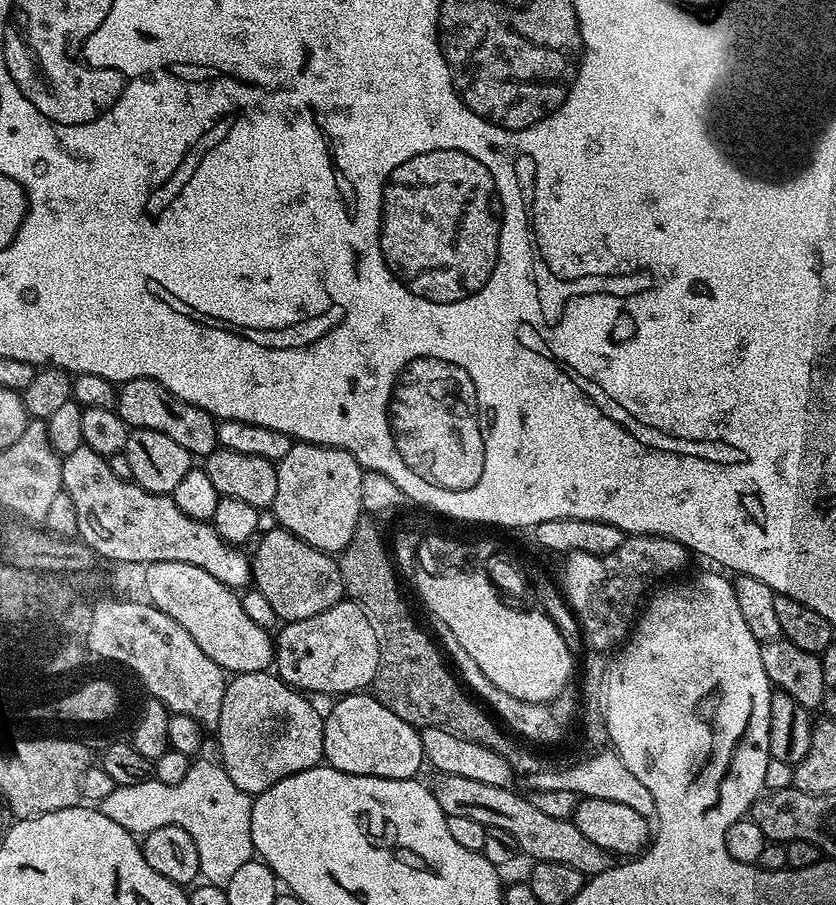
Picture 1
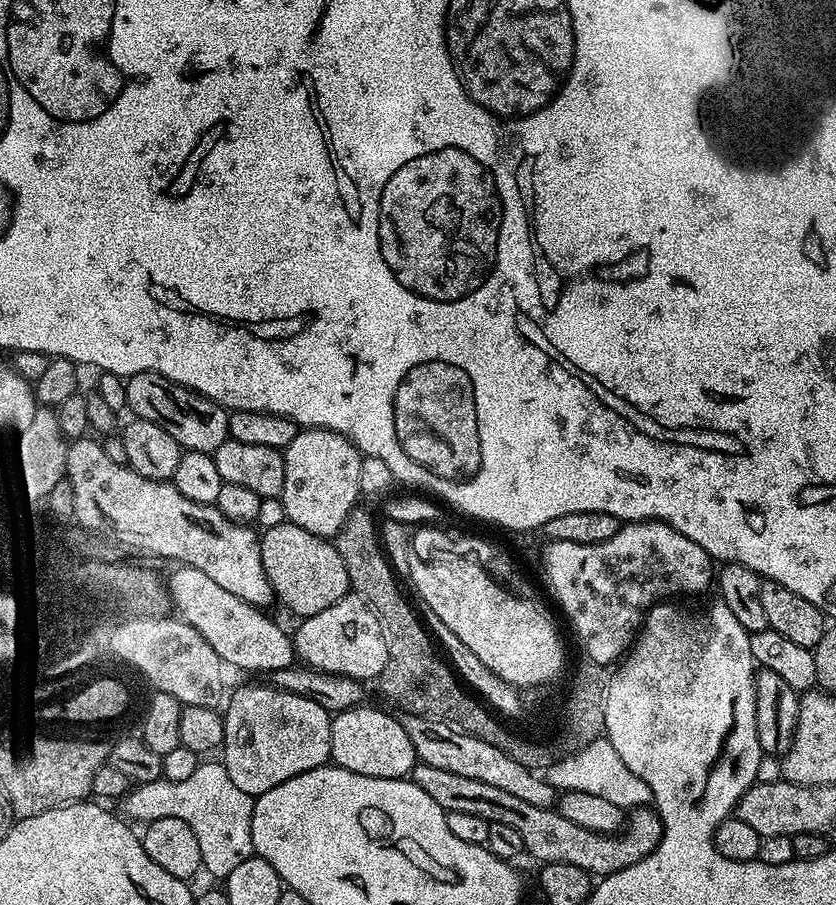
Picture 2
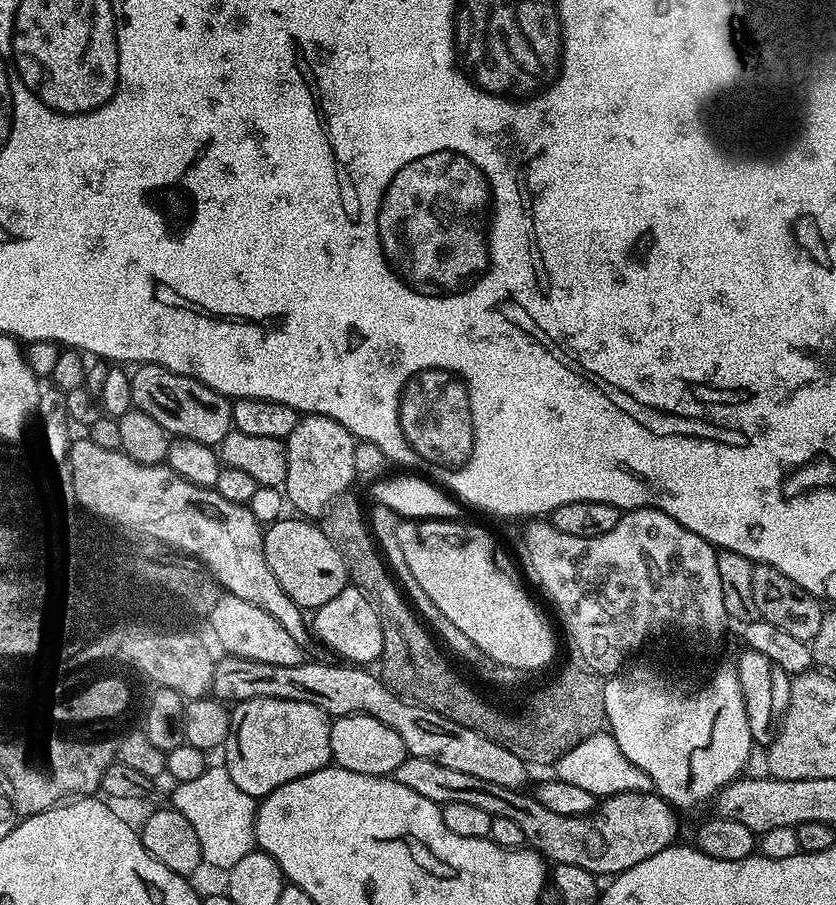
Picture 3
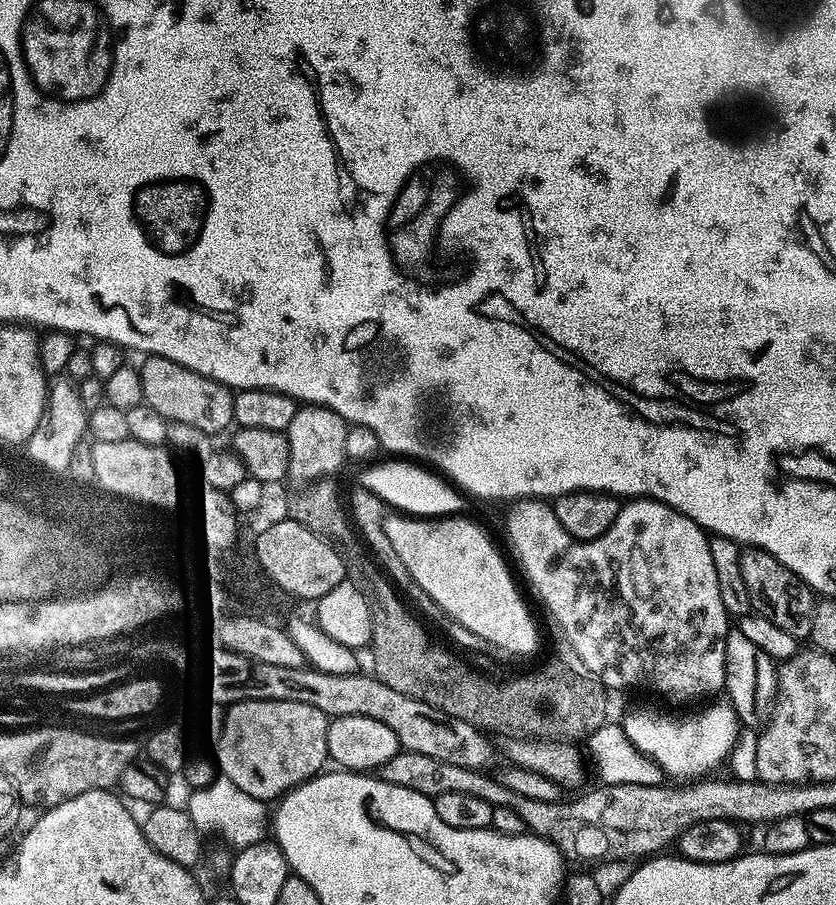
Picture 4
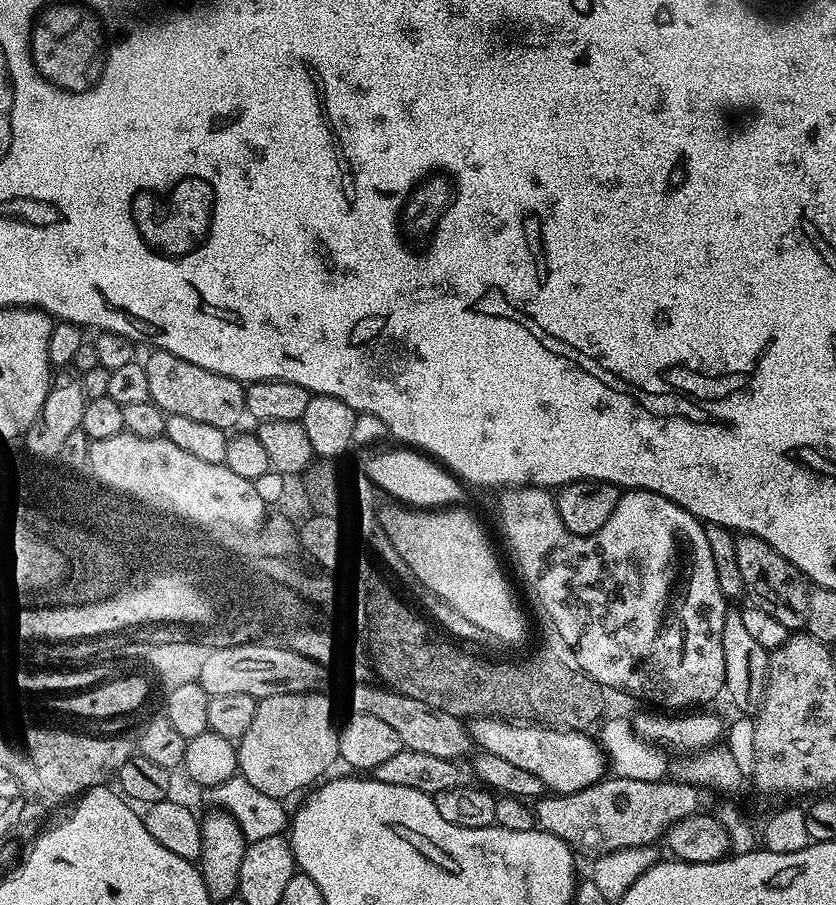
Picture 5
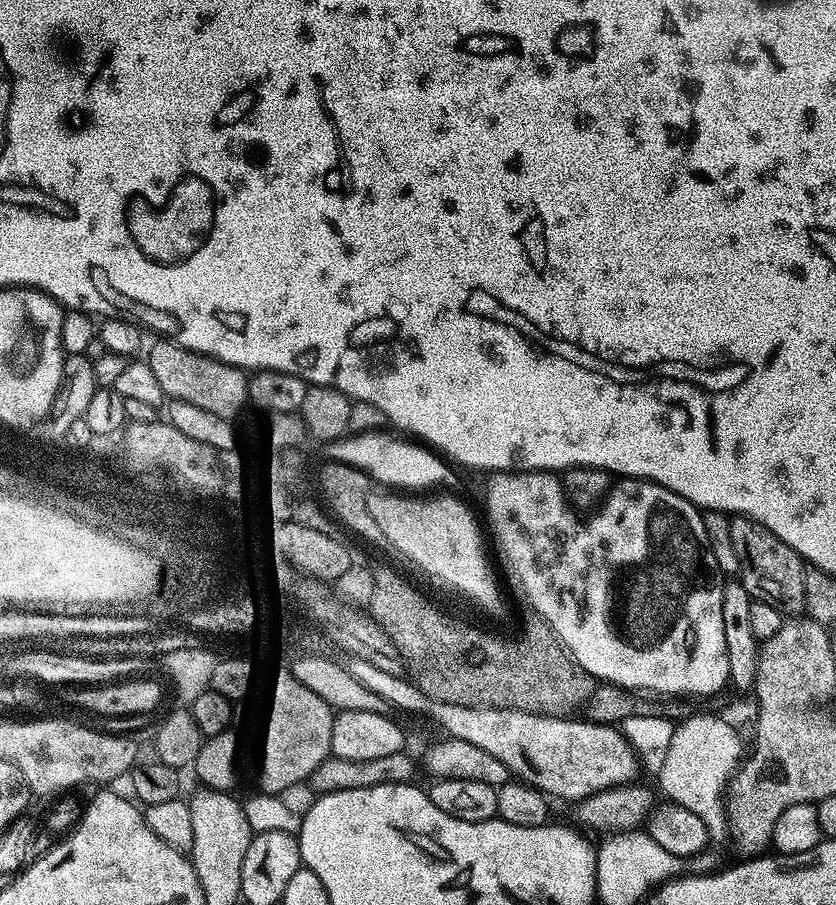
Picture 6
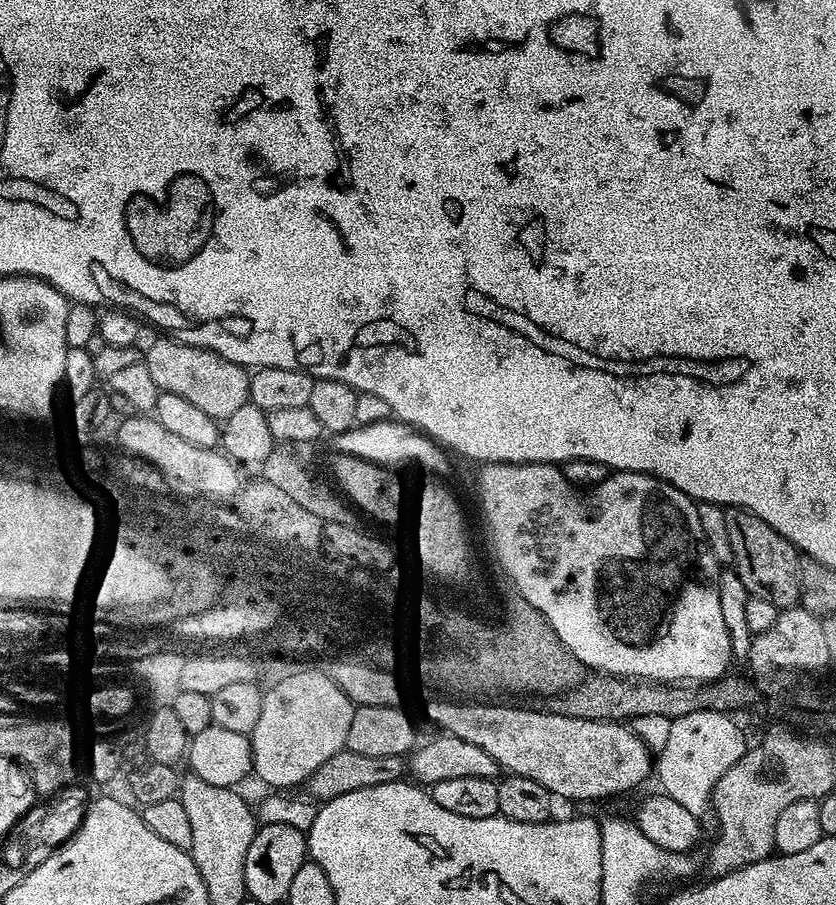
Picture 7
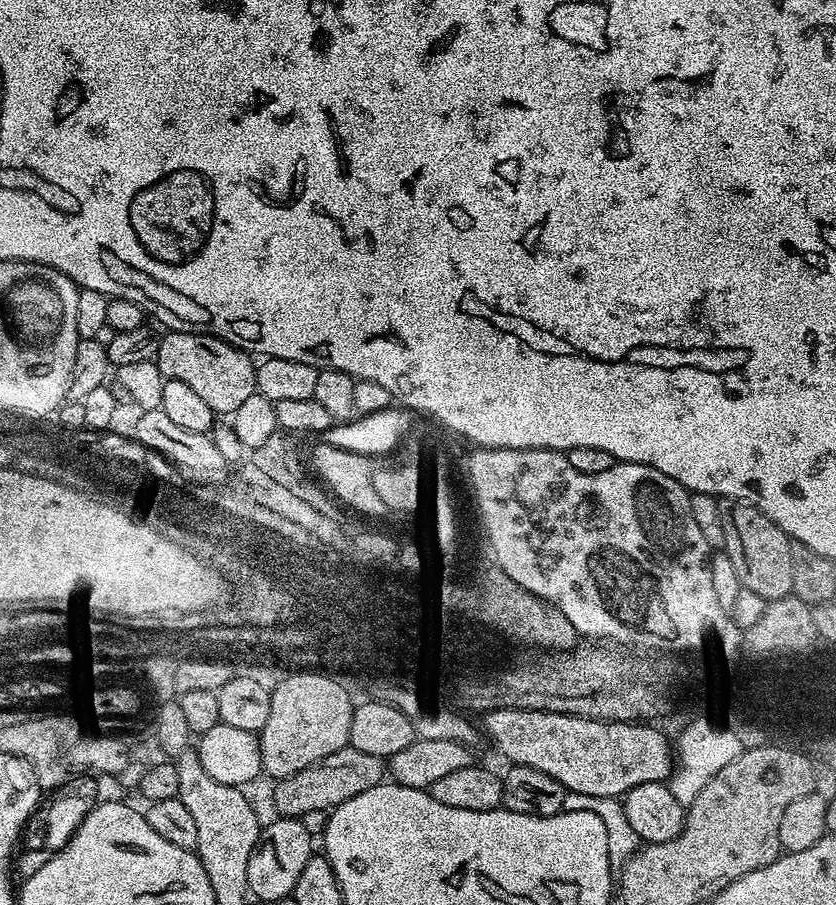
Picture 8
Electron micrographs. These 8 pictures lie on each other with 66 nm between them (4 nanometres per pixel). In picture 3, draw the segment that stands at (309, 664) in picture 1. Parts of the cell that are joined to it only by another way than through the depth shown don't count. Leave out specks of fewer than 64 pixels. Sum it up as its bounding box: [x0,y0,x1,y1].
[311,586,382,666]

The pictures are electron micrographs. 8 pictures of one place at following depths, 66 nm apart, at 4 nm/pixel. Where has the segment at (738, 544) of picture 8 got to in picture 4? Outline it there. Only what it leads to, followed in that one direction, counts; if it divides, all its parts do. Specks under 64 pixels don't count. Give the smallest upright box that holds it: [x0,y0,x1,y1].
[740,547,818,642]

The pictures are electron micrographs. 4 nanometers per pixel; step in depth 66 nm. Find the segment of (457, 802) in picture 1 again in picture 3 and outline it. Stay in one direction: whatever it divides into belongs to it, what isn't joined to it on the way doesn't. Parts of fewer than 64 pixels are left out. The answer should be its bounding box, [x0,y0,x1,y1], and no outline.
[394,755,678,878]

